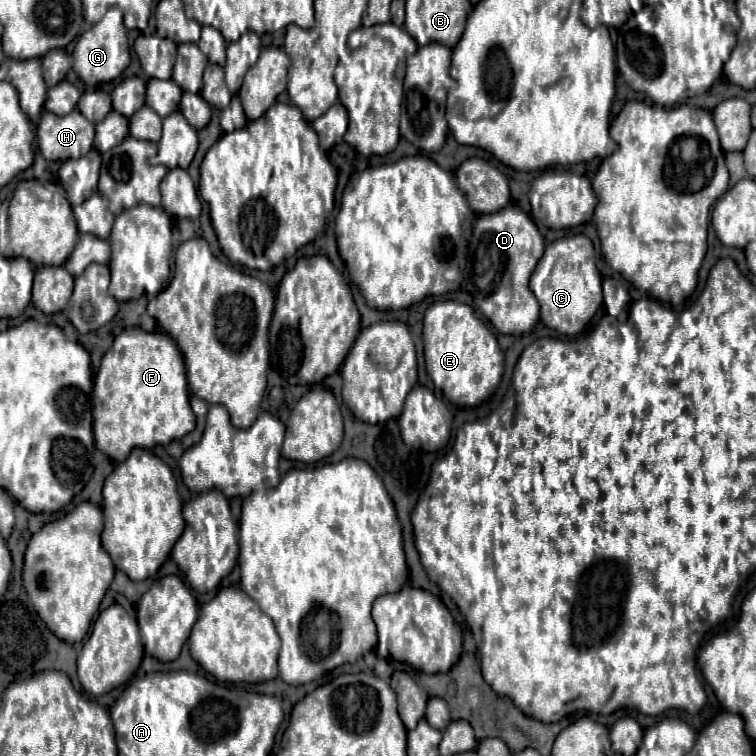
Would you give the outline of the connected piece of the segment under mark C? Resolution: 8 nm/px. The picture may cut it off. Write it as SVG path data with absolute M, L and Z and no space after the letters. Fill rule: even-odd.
M586 235L564 237L550 243L530 279L530 289L540 303L540 319L562 335L578 335L602 305L602 277L594 263L594 247Z

